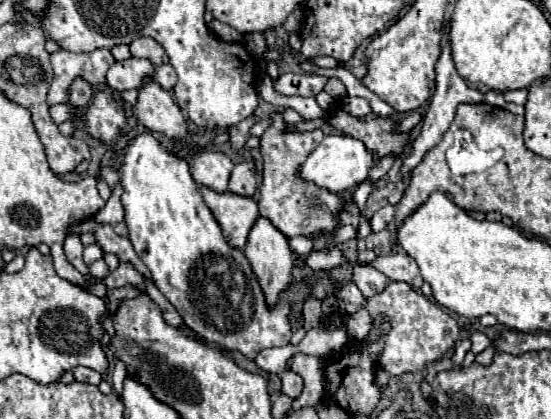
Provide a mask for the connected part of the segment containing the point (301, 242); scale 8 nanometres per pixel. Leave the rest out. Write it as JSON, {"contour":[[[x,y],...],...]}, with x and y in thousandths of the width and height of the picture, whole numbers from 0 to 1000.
{"contour":[[[532,566],[525,570],[525,585],[535,604],[546,604],[546,609],[561,609],[568,599],[568,575],[557,566]]]}

